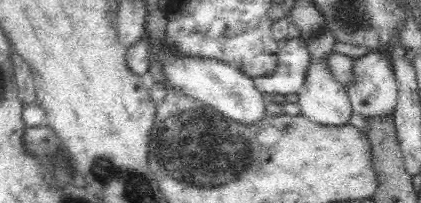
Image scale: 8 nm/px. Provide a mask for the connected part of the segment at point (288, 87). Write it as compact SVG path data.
M286 38L278 41L278 64L276 70L269 75L254 78L254 84L260 93L282 95L297 94L301 92L302 84L306 80L306 72L310 66L310 53L302 38Z

